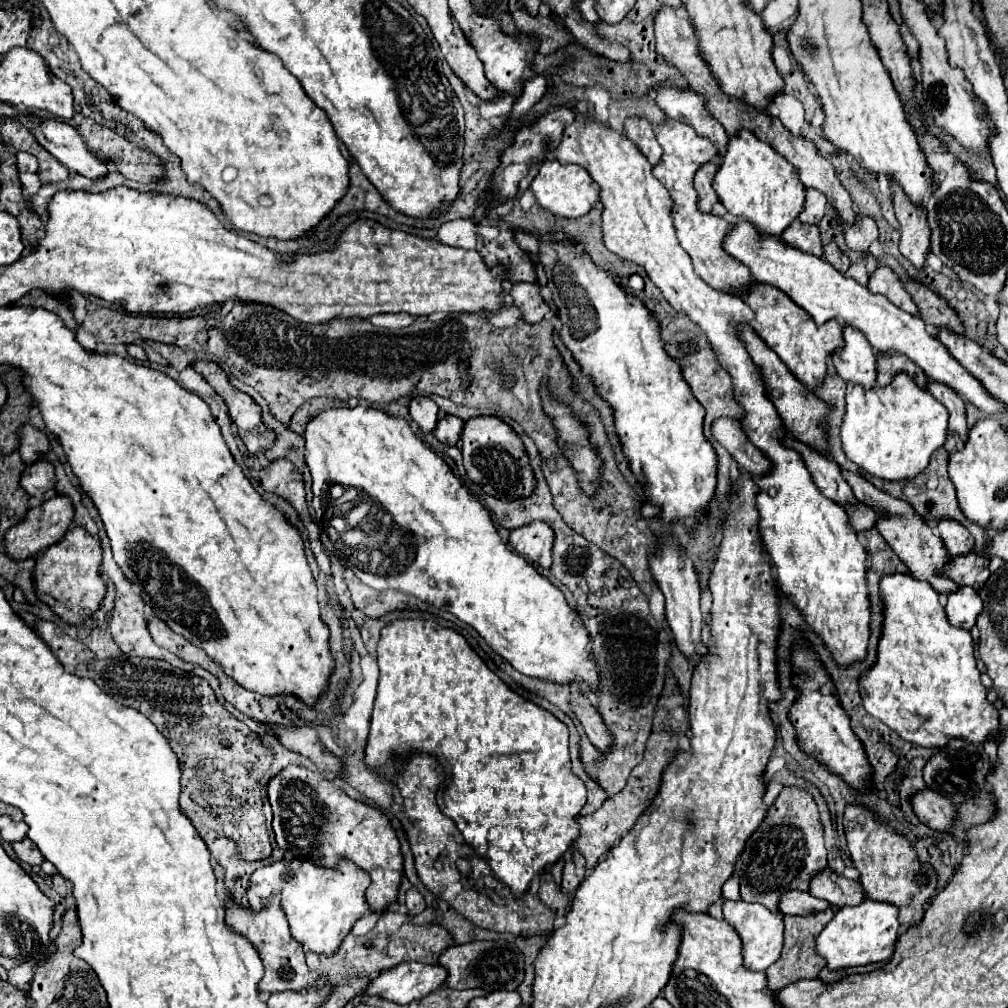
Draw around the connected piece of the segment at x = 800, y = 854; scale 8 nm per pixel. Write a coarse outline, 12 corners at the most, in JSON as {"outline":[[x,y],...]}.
{"outline":[[786,786],[738,856],[742,900],[776,912],[826,848],[816,802]]}

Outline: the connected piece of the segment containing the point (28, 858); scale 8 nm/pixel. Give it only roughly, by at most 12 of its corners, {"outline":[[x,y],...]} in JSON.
{"outline":[[30,838],[14,842],[16,856],[30,866],[44,862]]}

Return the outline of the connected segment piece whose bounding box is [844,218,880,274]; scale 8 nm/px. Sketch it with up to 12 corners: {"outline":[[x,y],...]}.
{"outline":[[862,218],[860,224],[844,228],[846,246],[864,256],[872,274],[880,264],[870,252],[878,242],[876,222]]}

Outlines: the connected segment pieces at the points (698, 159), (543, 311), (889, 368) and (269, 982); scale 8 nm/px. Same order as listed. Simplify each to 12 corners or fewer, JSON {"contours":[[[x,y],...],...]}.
{"contours":[[[666,120],[654,176],[676,202],[680,246],[710,286],[732,296],[752,274],[722,250],[726,220],[698,212],[694,172],[718,154]],[[516,282],[508,294],[522,318],[540,322],[550,312],[534,284]],[[904,356],[892,360],[878,358],[880,388],[888,386],[896,374],[908,374],[922,390],[928,378]],[[278,900],[252,914],[228,902],[226,924],[264,962],[262,992],[308,986],[302,946]]]}

